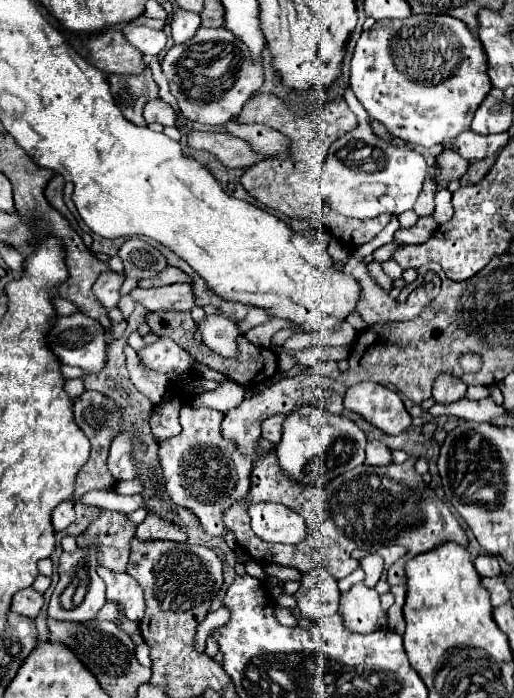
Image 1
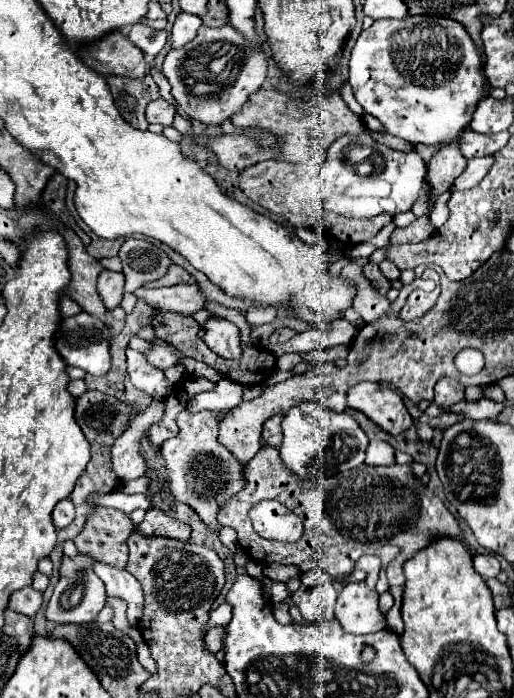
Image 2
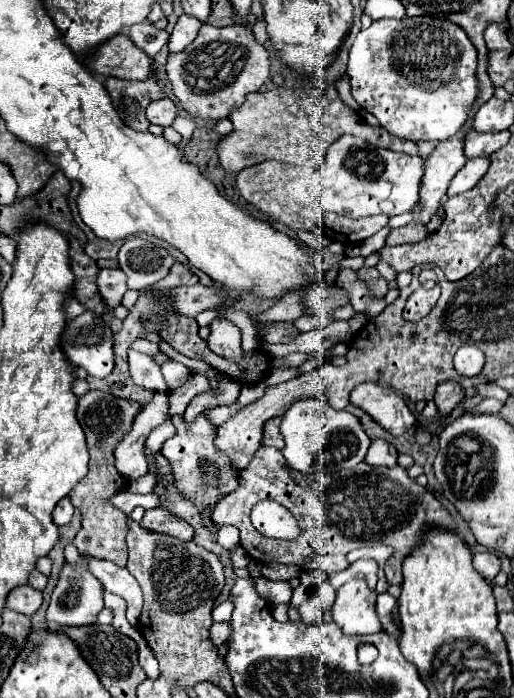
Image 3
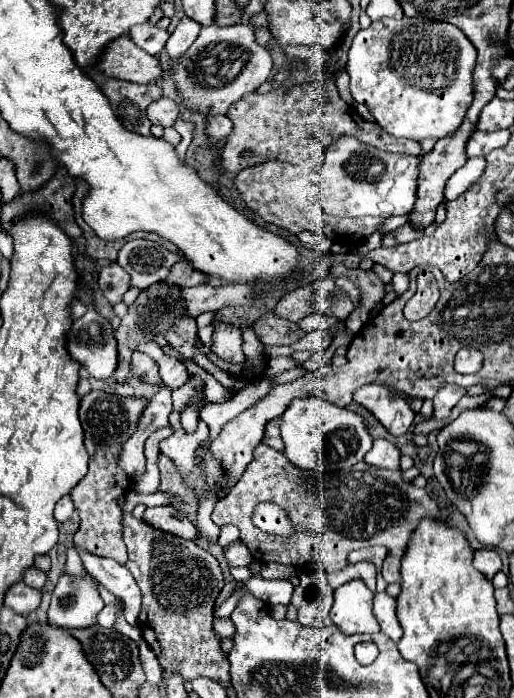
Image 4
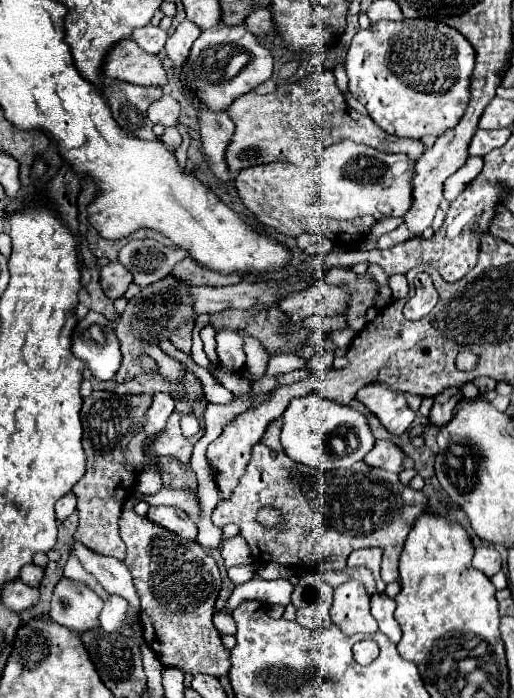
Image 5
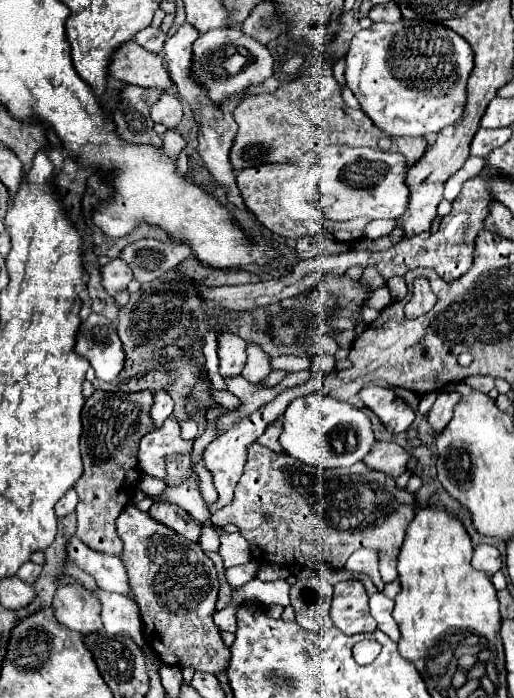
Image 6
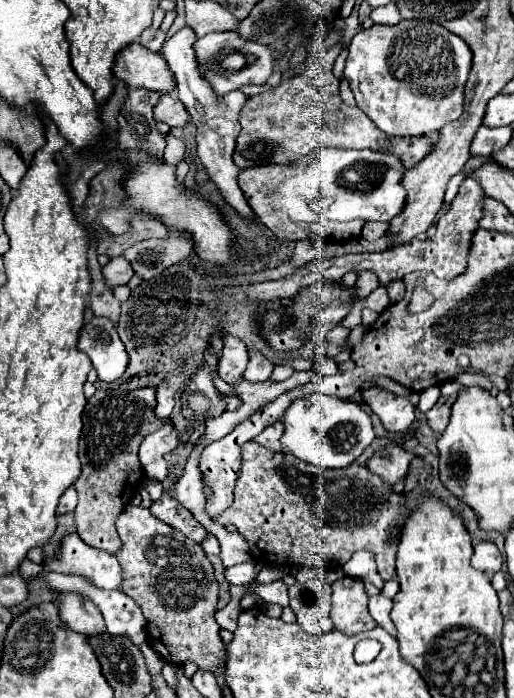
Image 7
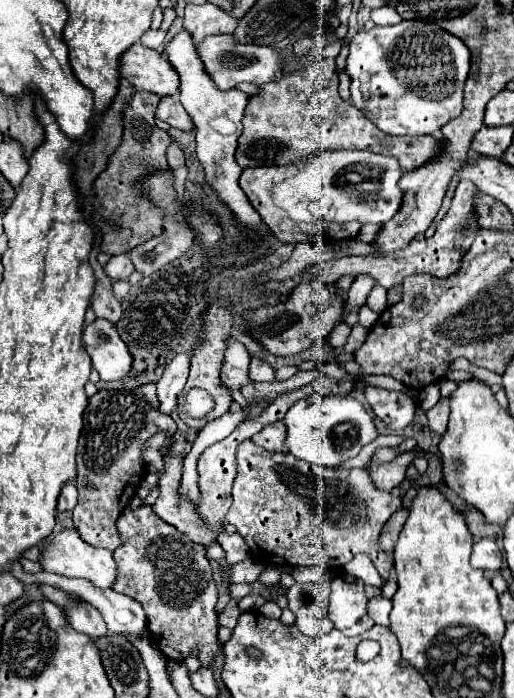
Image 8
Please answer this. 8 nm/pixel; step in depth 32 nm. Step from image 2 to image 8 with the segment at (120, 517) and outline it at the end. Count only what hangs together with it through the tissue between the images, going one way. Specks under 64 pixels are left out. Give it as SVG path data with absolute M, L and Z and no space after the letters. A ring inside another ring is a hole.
M148 382L132 390L98 390L84 412L84 430L76 456L76 488L78 504L74 512L74 526L84 542L90 546L106 548L114 552L120 546L116 520L120 512L132 500L146 464L142 460L142 448L156 432L176 434L176 422L172 416L160 414L160 402L156 396L156 384Z

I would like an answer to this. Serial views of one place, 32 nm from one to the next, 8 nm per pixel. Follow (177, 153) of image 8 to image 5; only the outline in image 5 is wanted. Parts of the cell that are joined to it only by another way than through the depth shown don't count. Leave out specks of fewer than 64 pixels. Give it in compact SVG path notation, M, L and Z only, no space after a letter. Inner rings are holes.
M166 128L160 140L162 140L162 142L164 142L172 152L182 144L182 136L180 136L180 132L178 132L176 128Z

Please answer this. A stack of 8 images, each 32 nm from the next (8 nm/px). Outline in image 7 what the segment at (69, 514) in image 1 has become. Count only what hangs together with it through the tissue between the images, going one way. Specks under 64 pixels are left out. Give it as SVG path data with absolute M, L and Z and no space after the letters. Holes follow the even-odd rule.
M68 486L68 488L64 490L64 494L60 496L60 502L58 502L56 512L58 512L58 514L72 512L72 510L76 508L76 500L78 500L78 496L76 496L76 488L74 488L74 486Z

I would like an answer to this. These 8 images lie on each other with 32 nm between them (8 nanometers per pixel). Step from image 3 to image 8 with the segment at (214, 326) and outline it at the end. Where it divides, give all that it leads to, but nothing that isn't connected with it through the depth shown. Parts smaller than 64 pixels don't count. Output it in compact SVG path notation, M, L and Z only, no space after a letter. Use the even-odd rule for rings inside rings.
M234 338L228 340L228 348L224 354L224 366L222 366L222 382L234 390L240 392L240 388L252 384L248 376L248 366L250 366L250 354L248 350Z

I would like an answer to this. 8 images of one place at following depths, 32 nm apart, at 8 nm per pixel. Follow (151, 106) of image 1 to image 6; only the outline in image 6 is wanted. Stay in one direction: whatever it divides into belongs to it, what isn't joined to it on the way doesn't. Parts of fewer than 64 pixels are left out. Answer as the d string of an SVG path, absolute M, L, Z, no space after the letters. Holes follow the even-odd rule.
M164 92L160 96L160 100L152 106L150 114L152 114L154 122L166 124L168 128L176 128L176 126L180 126L182 118L184 118L184 108L182 108L182 102L176 96Z

